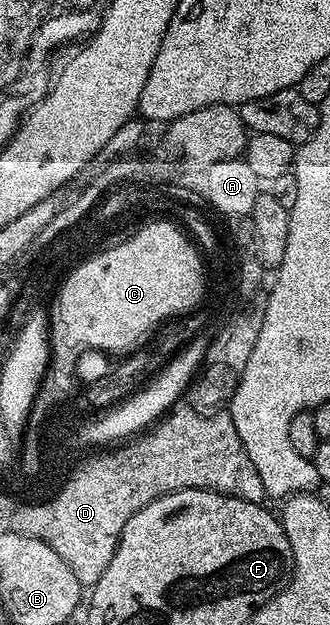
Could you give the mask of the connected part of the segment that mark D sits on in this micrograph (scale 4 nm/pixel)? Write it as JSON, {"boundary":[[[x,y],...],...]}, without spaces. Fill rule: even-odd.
{"boundary":[[[175,405],[146,433],[114,449],[105,450],[102,459],[91,459],[71,480],[70,487],[63,491],[63,556],[59,561],[73,569],[73,577],[77,577],[79,584],[93,585],[101,573],[105,573],[109,561],[113,561],[113,553],[129,517],[171,491],[201,489],[215,491],[218,495],[232,495],[250,503],[264,502],[263,482],[261,477],[257,477],[257,469],[253,469],[249,453],[245,453],[245,445],[241,443],[227,443],[227,459],[173,459],[173,453],[189,453],[189,437],[205,437],[207,421],[221,421],[221,411],[216,415],[201,417],[201,413],[193,413],[191,407]]]}

